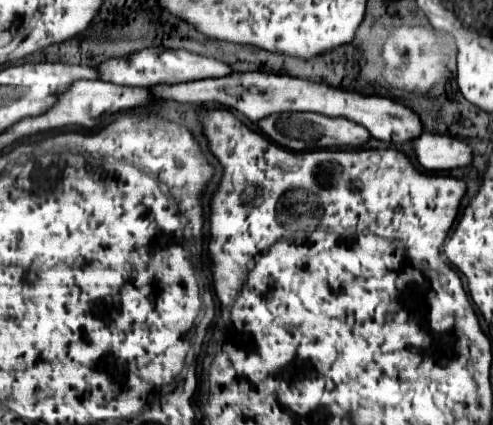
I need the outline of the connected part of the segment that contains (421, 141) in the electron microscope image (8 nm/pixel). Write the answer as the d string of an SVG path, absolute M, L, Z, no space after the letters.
M421 134L421 138L413 140L413 150L425 170L453 170L473 162L473 150L467 142L443 134Z

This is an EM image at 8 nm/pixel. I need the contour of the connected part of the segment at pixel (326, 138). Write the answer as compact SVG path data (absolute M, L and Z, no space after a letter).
M283 112L273 114L257 122L259 130L267 134L273 142L291 148L291 150L319 150L319 148L333 148L333 146L363 146L371 140L367 136L367 128L359 126L357 122L345 118L327 118L315 112Z

